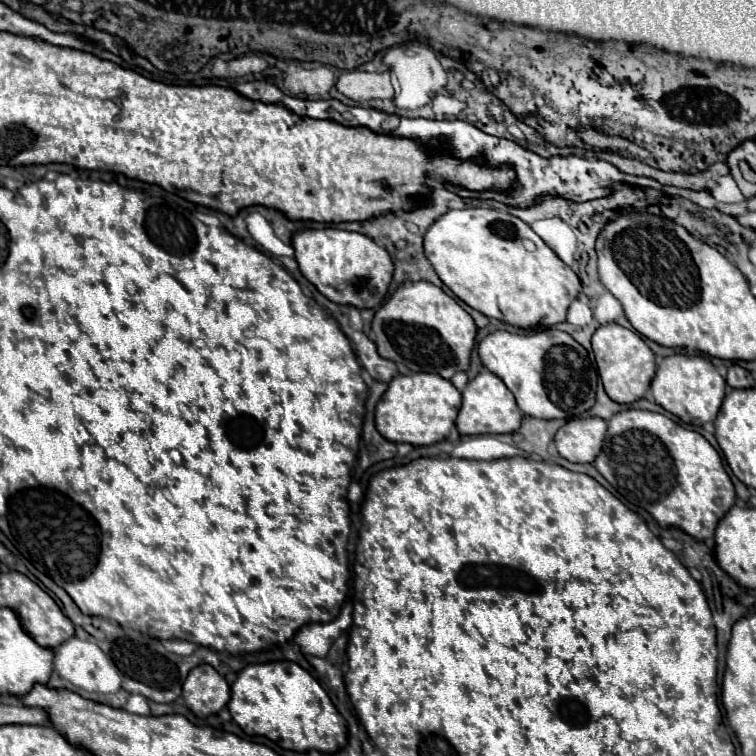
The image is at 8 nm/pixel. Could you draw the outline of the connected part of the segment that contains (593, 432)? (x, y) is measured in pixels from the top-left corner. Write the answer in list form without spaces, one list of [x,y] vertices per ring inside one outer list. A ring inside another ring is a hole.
[[[601,417],[571,419],[555,435],[555,447],[571,463],[593,463],[605,439],[607,423]]]

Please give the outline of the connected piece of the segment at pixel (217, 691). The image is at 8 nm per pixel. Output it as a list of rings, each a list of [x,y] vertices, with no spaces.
[[[203,663],[189,671],[183,683],[183,699],[197,717],[209,717],[227,705],[229,685],[211,665]]]

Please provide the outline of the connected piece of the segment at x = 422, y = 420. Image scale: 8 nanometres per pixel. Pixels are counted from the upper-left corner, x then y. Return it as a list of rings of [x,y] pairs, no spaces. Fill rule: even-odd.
[[[437,373],[395,375],[377,403],[375,425],[377,431],[393,443],[433,445],[449,435],[451,427],[455,425],[459,407],[461,407],[461,393],[453,387],[451,381],[443,379],[441,375]]]

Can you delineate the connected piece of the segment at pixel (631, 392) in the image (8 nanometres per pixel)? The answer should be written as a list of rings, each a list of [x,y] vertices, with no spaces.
[[[619,323],[601,325],[593,333],[593,353],[595,353],[595,363],[599,369],[599,377],[603,381],[605,393],[613,401],[629,405],[629,403],[645,397],[649,383],[655,375],[655,355],[649,349],[649,345],[635,331],[625,329]]]

